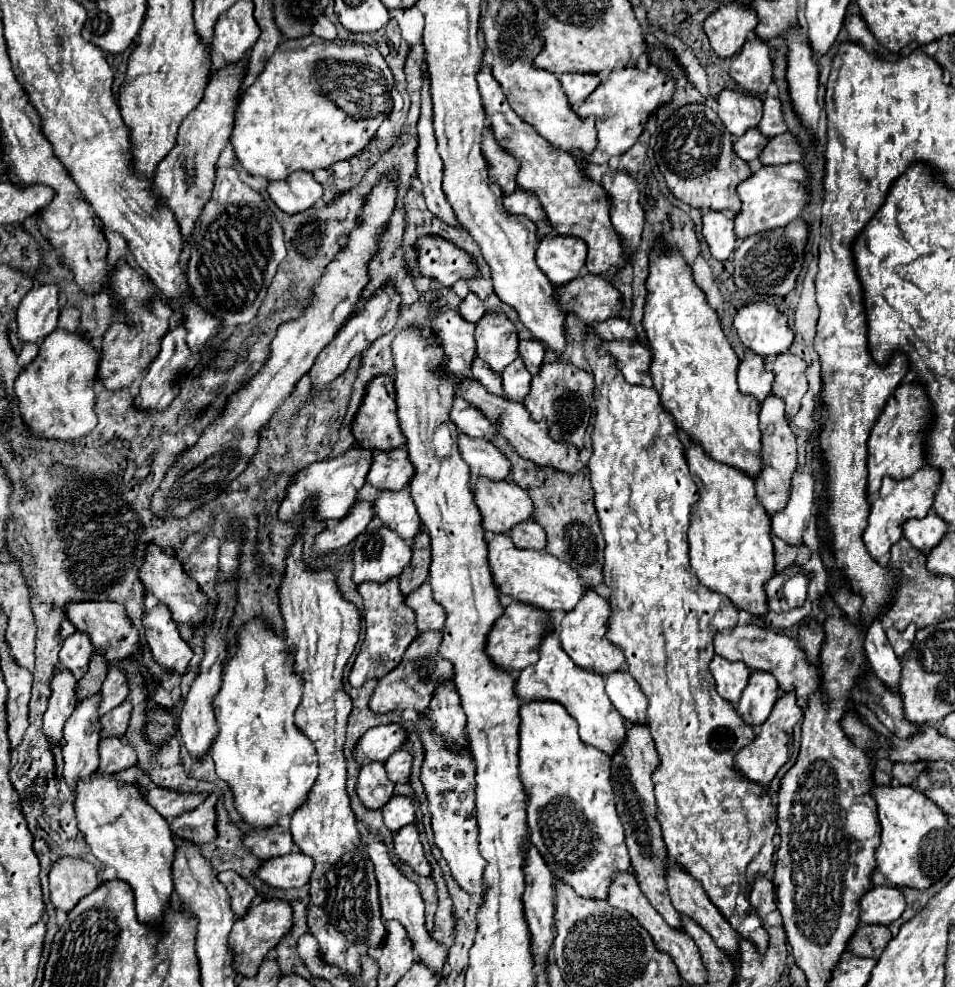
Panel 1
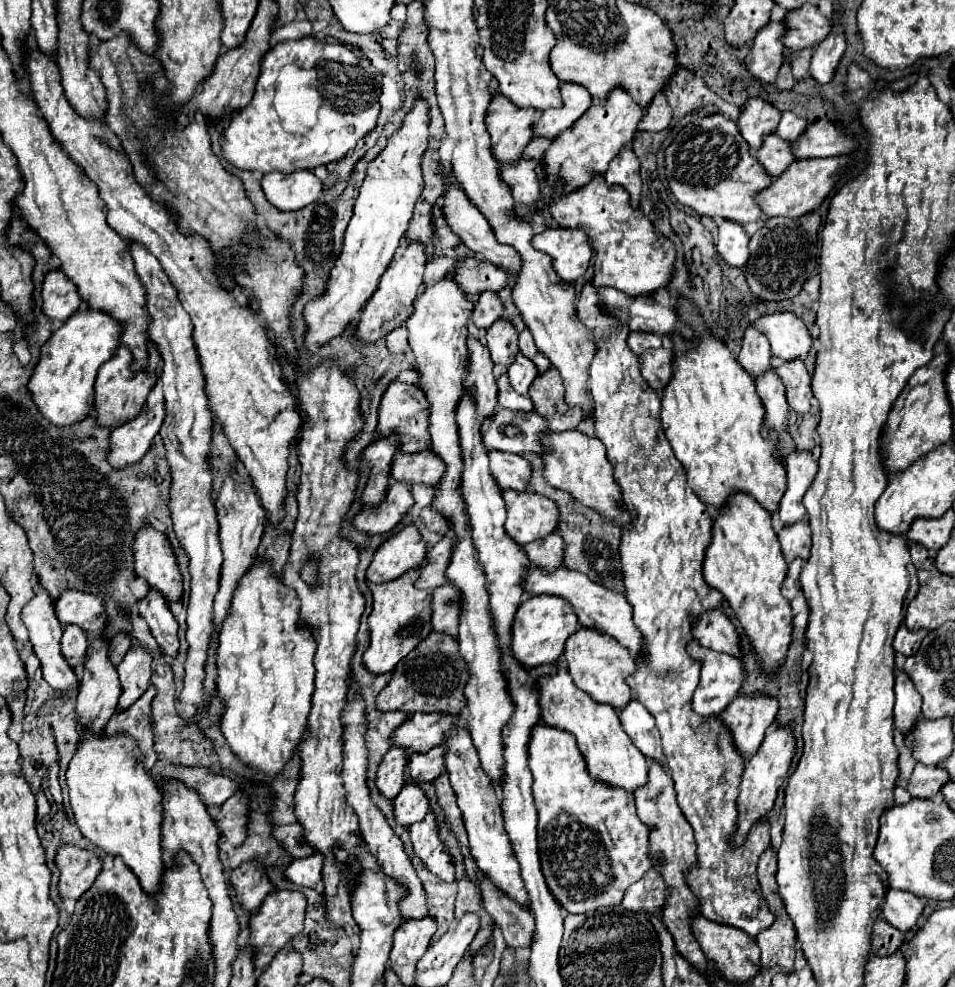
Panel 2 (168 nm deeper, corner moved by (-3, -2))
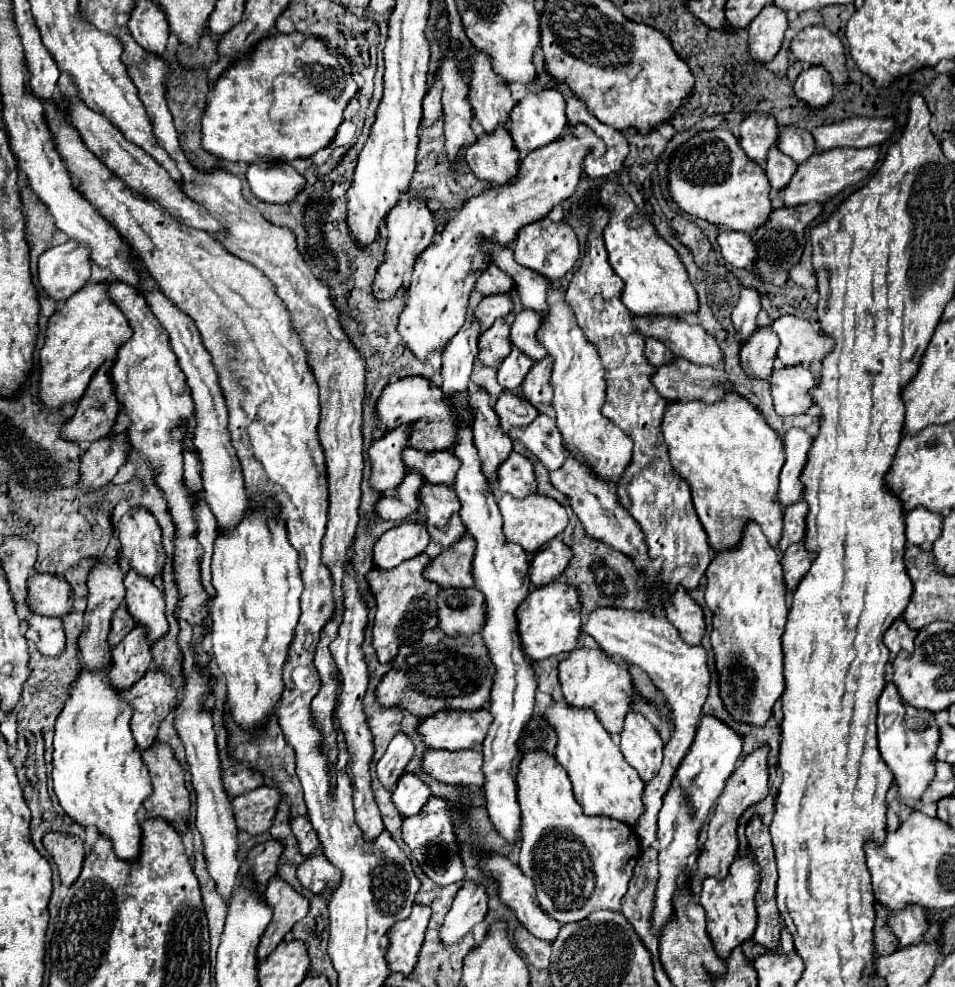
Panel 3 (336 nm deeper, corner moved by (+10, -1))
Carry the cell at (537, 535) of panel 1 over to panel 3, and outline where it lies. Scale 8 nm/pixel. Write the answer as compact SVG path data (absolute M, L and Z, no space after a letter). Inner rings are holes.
M551 540L545 548L541 548L531 560L531 582L535 586L543 586L553 582L563 574L569 560L573 558L573 550L561 540Z

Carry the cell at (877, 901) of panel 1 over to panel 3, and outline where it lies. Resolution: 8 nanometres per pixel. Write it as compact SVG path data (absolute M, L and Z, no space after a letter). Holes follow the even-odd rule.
M909 906L905 910L893 910L887 920L899 938L901 948L907 948L909 944L921 942L921 936L929 928L927 912L921 906Z

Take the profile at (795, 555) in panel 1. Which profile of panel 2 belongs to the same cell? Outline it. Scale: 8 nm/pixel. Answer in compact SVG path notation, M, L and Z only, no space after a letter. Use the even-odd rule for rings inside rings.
M808 521L784 527L778 533L778 541L784 553L784 559L790 563L792 559L800 557L800 559L808 559L810 557L810 547L812 547L812 539L810 539L810 527Z

